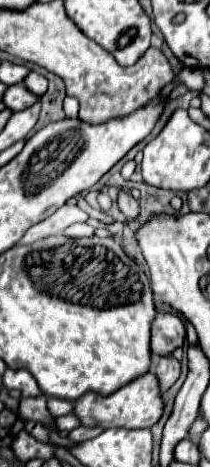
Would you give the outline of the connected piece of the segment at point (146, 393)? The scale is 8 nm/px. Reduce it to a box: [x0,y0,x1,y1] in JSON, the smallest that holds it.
[73,371,163,429]

